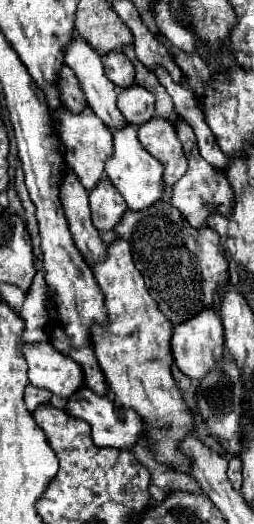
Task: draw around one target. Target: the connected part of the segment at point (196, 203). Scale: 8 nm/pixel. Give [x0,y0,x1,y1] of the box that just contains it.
[171,122,235,228]

